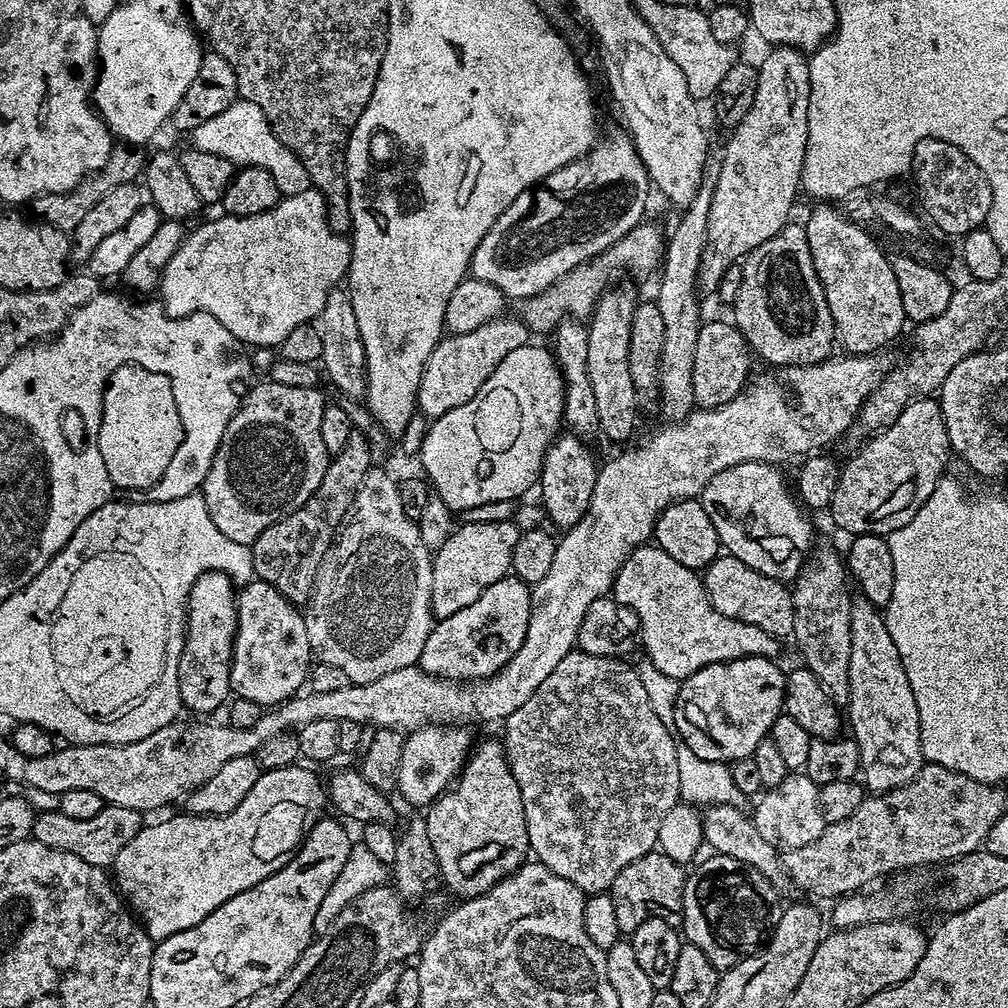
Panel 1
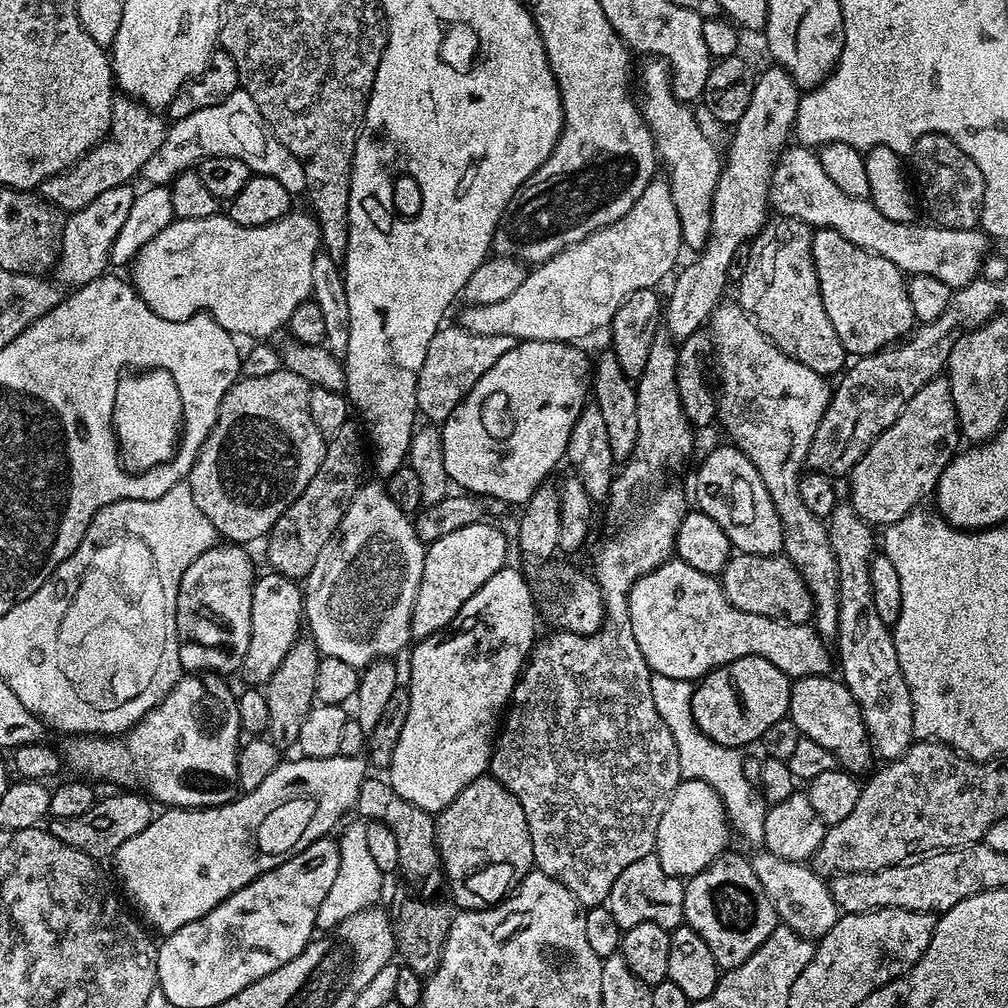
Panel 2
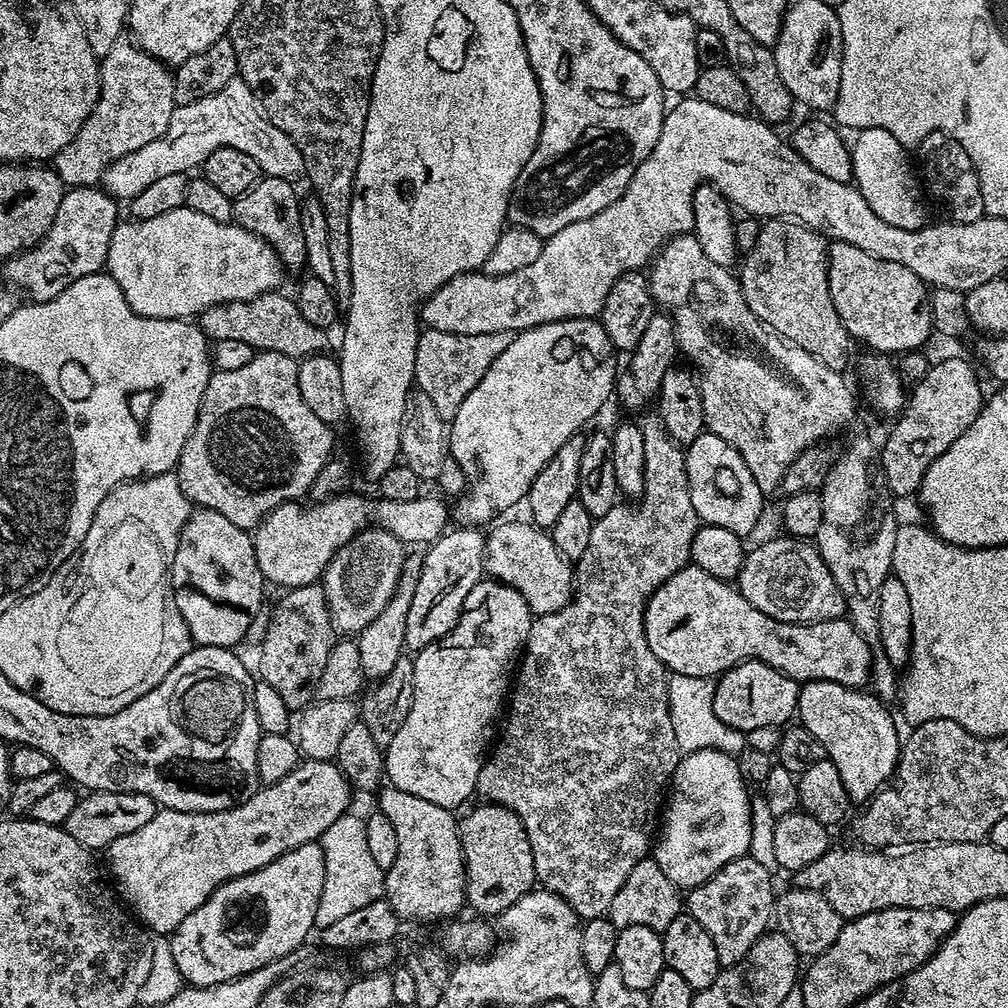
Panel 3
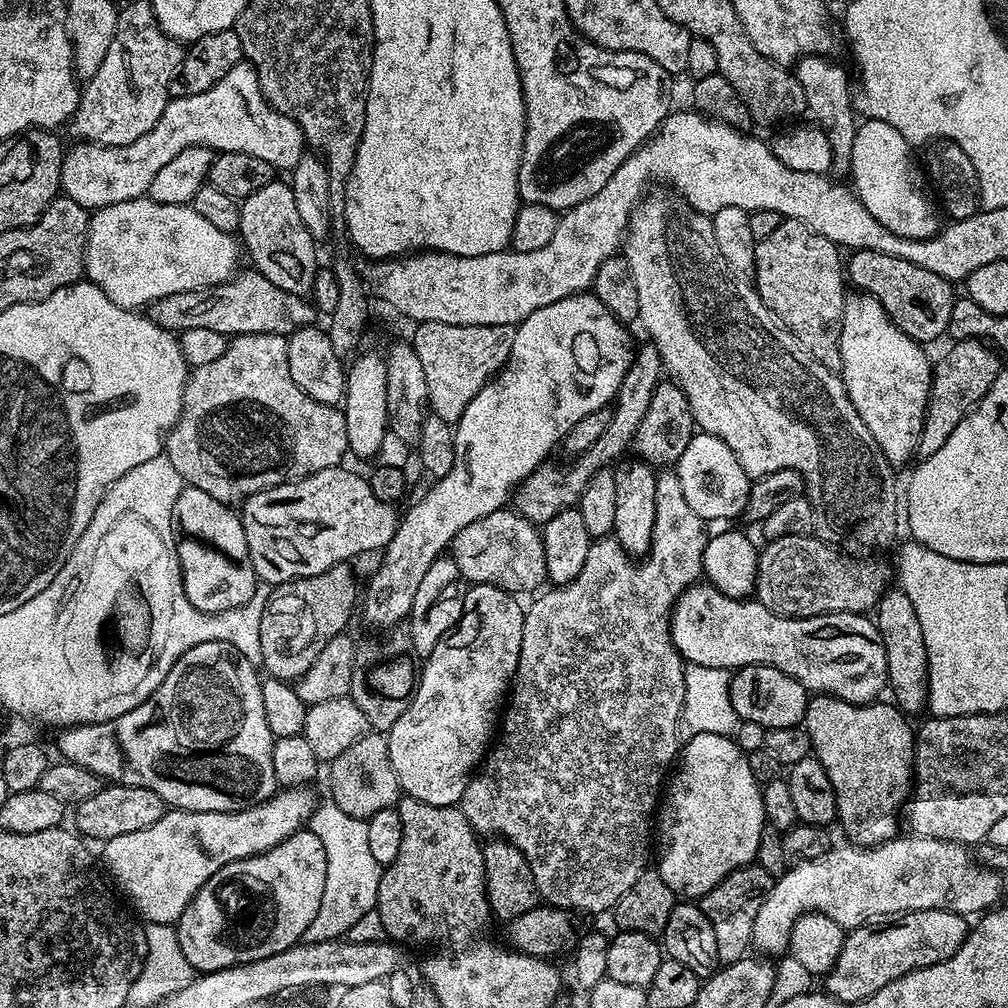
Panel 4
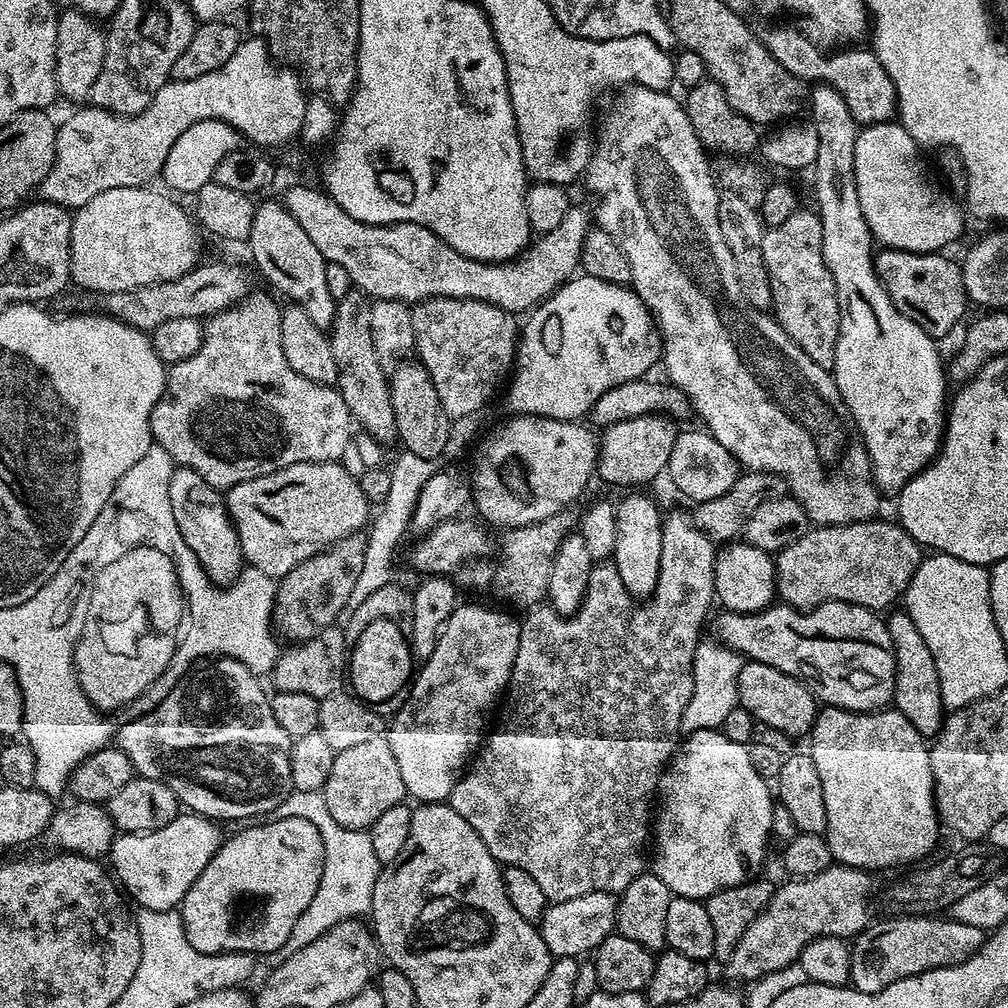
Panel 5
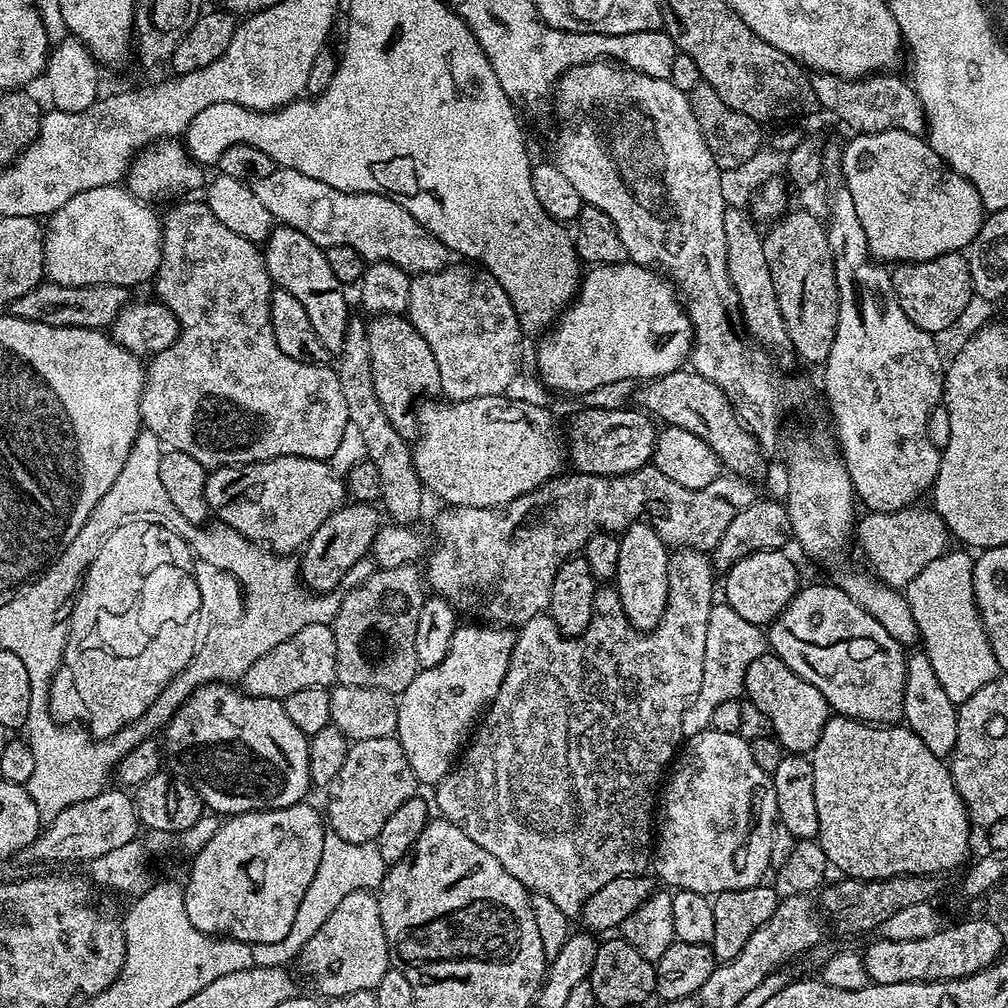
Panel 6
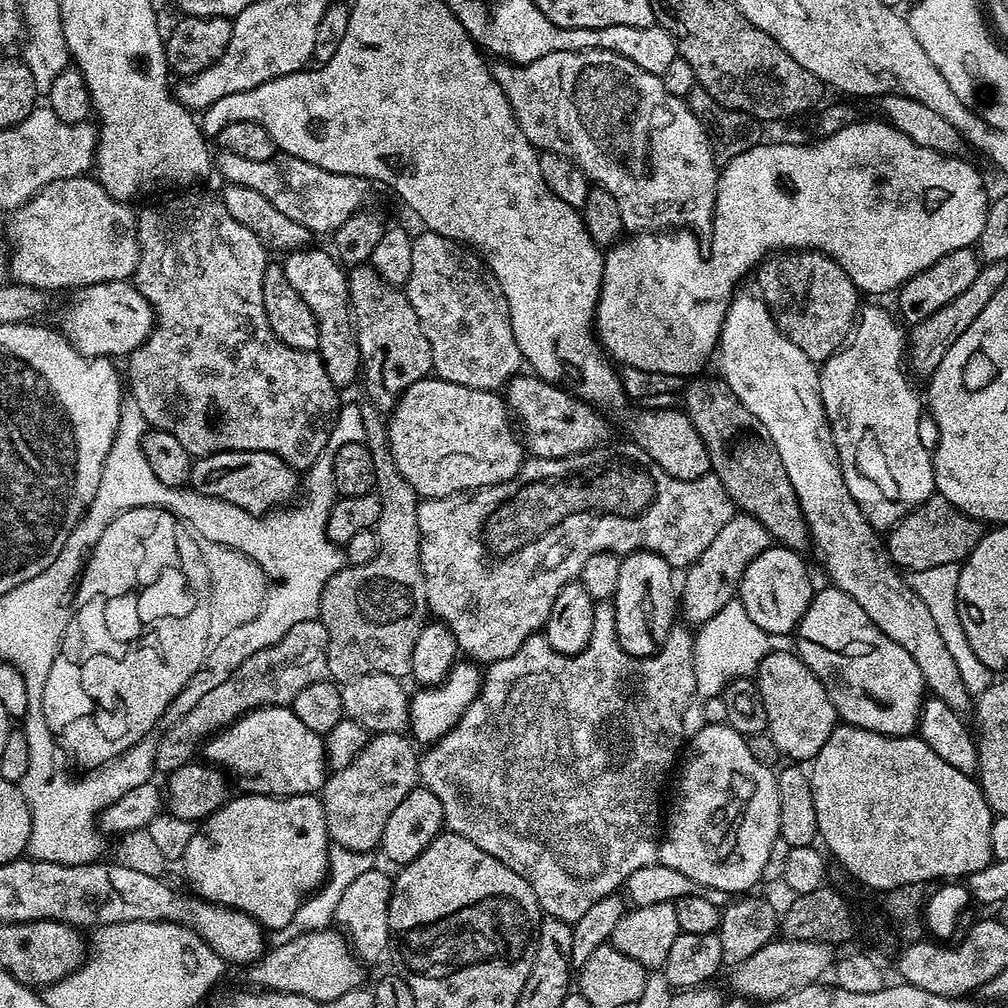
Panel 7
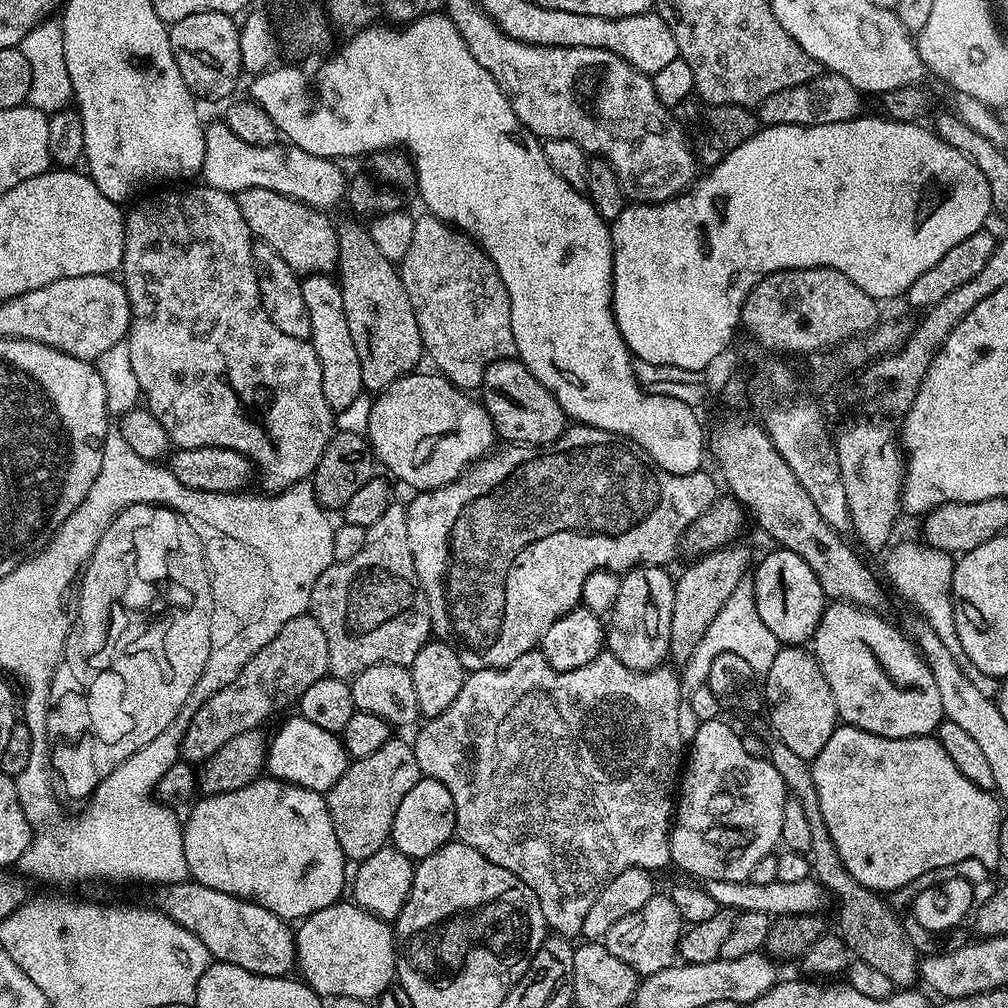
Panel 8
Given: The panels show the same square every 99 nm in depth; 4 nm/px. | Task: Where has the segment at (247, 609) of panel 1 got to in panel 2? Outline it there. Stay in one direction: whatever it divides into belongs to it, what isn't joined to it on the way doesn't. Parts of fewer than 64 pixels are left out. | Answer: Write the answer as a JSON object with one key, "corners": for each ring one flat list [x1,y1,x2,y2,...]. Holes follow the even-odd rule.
{"corners":[[271,570,261,573,251,590,250,644,246,650,242,672,248,675,247,683,252,686,267,685,268,679,282,666,282,658,301,639,304,620,304,598,301,585]]}

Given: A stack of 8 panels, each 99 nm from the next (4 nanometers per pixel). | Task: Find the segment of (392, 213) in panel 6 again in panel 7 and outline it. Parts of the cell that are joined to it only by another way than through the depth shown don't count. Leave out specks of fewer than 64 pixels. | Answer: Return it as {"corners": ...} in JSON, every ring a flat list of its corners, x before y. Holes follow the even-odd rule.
{"corners":[[220,152,215,157,214,168,225,176,228,184,250,186,250,190,258,190,262,198,270,201,270,206,282,210,286,218,294,218,294,222,302,222,309,233,336,231,346,218,361,211,368,200,369,181,362,176,350,174,334,174,330,170,322,170,322,166,314,166,310,162,302,162,302,158,277,154,266,162,250,162,229,152]]}

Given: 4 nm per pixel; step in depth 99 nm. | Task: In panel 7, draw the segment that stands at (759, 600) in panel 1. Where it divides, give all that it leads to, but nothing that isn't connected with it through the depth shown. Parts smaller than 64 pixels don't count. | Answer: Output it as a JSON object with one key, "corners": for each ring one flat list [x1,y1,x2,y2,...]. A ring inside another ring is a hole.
{"corners":[[938,494,929,495,921,499,920,505,906,518,896,523,886,536,886,551,888,559,901,570,917,572,918,570,930,570,930,566,946,566,947,564,960,564,978,546,982,535,981,521,975,520,973,516,967,516,965,512,959,512,946,498]]}

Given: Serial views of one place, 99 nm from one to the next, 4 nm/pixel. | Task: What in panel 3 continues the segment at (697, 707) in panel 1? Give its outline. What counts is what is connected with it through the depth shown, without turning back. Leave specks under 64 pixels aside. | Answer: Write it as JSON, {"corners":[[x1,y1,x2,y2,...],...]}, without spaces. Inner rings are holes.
{"corners":[[744,660,735,664,715,681,714,714,734,730,747,734,758,726,780,728,797,715,800,684,784,672,763,664,761,660]]}

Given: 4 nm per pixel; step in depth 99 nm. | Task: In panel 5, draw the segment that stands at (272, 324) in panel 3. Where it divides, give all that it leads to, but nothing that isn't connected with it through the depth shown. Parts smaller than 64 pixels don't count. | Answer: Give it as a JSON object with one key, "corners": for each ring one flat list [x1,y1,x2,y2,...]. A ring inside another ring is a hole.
{"corners":[[201,263,182,278,170,282,158,282,150,286,138,286,134,290,106,292,99,297,105,313,123,324,138,328,141,332,151,333,153,328,162,326,162,322,171,322,173,318,194,318,203,321,227,308,235,308,249,295,248,272,236,264]]}

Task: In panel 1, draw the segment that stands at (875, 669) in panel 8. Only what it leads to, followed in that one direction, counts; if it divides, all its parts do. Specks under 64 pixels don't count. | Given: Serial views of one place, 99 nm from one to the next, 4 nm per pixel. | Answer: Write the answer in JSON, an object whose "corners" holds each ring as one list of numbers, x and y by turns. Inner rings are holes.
{"corners":[[649,542,643,548,636,548,625,558,612,584,611,595,617,605,625,609,628,607,636,615,640,623,640,640,648,651,647,663,658,666,662,674,670,674,670,678,675,680,684,680,706,666,724,664,727,660,747,656,779,657,781,641,777,637,768,636,746,622,726,618,726,614,718,614,706,594,703,579,693,569,682,566,682,562,674,562,674,558,657,548,655,543]]}

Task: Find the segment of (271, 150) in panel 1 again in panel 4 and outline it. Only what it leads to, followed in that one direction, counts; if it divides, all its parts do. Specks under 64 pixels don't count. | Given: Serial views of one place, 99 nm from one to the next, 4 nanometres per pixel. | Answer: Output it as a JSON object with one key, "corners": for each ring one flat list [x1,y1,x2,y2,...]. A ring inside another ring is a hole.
{"corners":[[242,62,238,66,234,66,234,70,230,70,230,74,226,74,226,78,222,78,222,82,218,82,218,86,210,86,210,90,206,90,202,94,194,94,193,96,186,96,183,94,169,99,166,110,162,110,162,118,158,118,158,122,154,126,154,130,150,130,146,134,142,134,142,138,138,138,129,144,119,144,118,146,110,146,109,144,97,144,95,142,80,142,75,146,77,148,69,147,64,153,64,165,62,166,62,178,60,179,60,187,63,195,70,197,74,202,78,202,89,210,97,208,105,208,111,204,118,202,126,202,127,200,141,199,147,193,150,182,154,182,154,178,158,174,158,170,162,170,162,166,167,166,169,162,178,154,182,154,182,150,193,148,194,146,204,146,211,148,216,152,241,152,242,154,254,154,254,158,262,158,265,162,270,162,273,170,291,170,298,166,298,162,306,154,306,145,304,142,304,135,298,126,298,122,294,122,286,114,282,114,278,110,271,108,266,102,266,98,262,94,262,90,258,86,258,74,253,70,252,65,247,62]]}

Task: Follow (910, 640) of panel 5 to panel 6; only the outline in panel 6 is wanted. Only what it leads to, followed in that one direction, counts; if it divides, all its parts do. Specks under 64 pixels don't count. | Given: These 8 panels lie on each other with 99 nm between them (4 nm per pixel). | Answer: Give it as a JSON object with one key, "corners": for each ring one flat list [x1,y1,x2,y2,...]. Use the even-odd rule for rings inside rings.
{"corners":[[922,650,907,653,906,686,904,687,903,723,911,732,922,738,926,750,941,758,951,757,958,742,958,705,950,702,946,690,942,690,942,682,938,682,938,674,934,674,934,666,930,666,930,658]]}

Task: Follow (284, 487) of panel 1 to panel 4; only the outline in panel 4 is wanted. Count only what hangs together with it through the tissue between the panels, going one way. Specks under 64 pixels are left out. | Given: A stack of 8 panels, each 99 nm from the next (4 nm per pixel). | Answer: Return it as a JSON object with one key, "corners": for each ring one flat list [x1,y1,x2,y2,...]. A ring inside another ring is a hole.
{"corners":[[276,334,233,336,229,339,228,348,222,354,222,358,216,359,215,362,209,362,207,366,198,366,189,371,188,381,184,387,184,405,180,411,180,417,174,427,168,431,166,437,166,455,170,466,174,466,174,470,178,470,181,481,187,487,206,490,206,494,210,494,210,498,218,498,218,502,236,506,262,490,284,484,288,480,301,480,303,476,313,476,318,470,337,467,343,461,340,459,348,452,346,418,343,411,331,404,314,402,314,398,310,398,310,394,306,394,300,389,298,382,294,382,294,378,290,378,290,362,286,358,287,349,288,337,286,336]]}

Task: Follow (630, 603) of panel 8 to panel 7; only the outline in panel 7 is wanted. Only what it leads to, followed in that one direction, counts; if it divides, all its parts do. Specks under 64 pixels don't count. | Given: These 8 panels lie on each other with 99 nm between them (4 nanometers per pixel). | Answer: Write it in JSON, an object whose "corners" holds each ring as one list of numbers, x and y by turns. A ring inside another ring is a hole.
{"corners":[[637,550,627,553,621,559,614,603,618,642,626,654,653,656,672,633,678,620,678,584,672,581,672,575,672,565,653,552]]}

